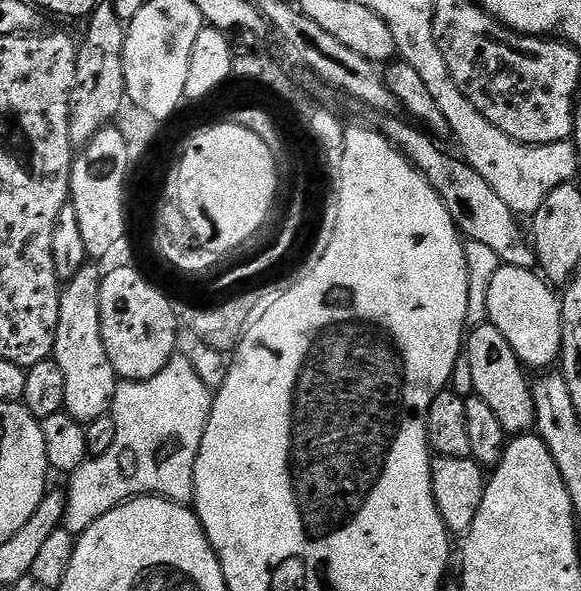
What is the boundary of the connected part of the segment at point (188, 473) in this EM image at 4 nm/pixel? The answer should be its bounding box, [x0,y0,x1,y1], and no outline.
[64,356,212,536]

